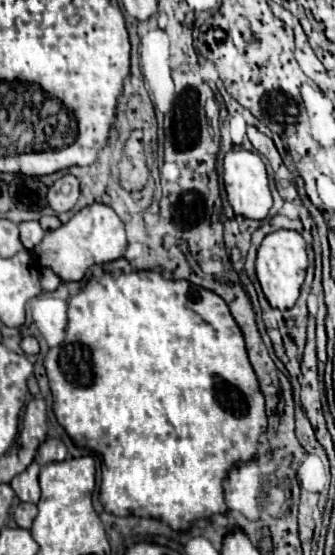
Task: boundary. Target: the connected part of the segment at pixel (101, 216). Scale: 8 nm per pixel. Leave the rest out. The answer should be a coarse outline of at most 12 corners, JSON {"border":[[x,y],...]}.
{"border":[[90,204],[46,232],[40,266],[80,280],[126,252],[126,230]]}

